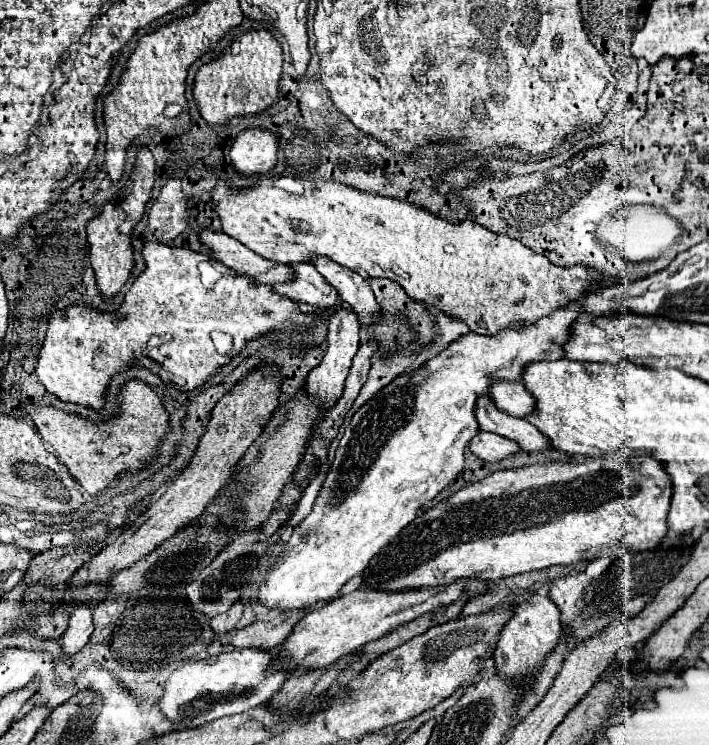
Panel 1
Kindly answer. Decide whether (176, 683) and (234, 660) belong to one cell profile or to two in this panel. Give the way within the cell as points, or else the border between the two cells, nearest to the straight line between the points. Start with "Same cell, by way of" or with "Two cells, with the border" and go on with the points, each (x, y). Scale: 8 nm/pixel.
Same cell, by way of (205, 674)

